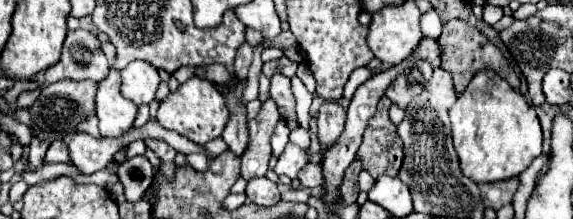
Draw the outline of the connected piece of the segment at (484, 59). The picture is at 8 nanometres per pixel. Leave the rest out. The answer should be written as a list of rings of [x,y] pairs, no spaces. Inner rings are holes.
[[[450,20],[444,24],[442,28],[442,34],[438,38],[440,46],[442,46],[442,68],[448,70],[454,78],[454,90],[456,94],[462,94],[464,88],[470,84],[472,76],[480,70],[492,70],[496,72],[498,76],[502,76],[514,90],[518,90],[520,86],[520,80],[518,76],[512,72],[512,68],[508,66],[502,66],[502,64],[508,64],[508,60],[502,56],[502,52],[486,38],[482,36],[476,28],[472,28],[470,24],[462,22],[462,20]]]

